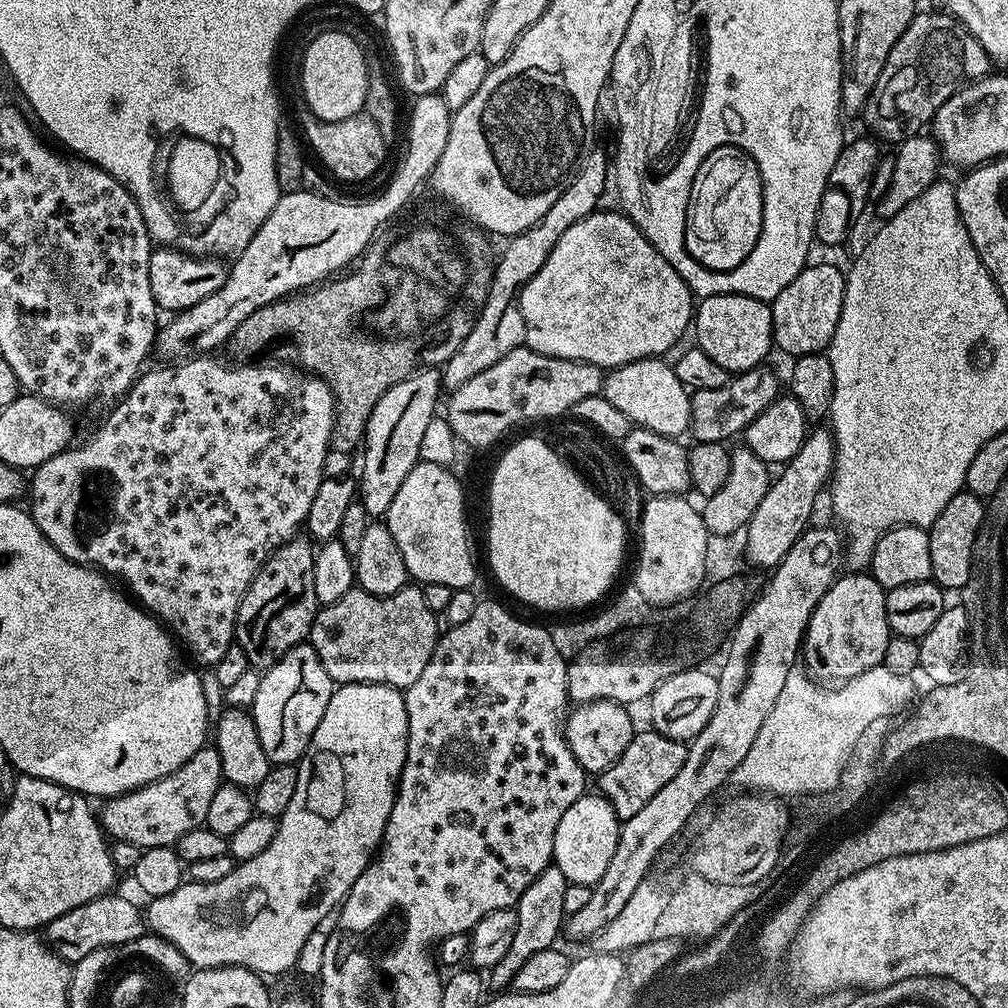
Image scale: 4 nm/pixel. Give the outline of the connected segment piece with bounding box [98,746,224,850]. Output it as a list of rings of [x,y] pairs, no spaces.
[[[205,746],[168,776],[143,784],[134,792],[105,799],[101,803],[104,805],[98,808],[100,827],[113,841],[134,842],[134,846],[141,850],[154,846],[171,848],[184,834],[204,824],[206,809],[223,780],[218,750],[214,746]]]

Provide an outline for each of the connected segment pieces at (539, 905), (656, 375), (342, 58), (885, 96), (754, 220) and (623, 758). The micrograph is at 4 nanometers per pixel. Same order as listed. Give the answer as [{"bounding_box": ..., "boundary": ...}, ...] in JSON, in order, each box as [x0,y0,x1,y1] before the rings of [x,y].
[{"bounding_box":[486,866,568,990],"boundary":[[[550,866],[526,886],[522,898],[518,898],[515,906],[516,929],[514,930],[514,942],[506,950],[506,958],[498,962],[487,973],[486,980],[496,990],[504,990],[511,985],[514,974],[518,974],[518,966],[522,966],[533,954],[539,954],[541,950],[553,947],[557,943],[556,935],[561,935],[566,919],[566,913],[562,910],[562,897],[566,895],[568,880],[555,866]]]},{"bounding_box":[602,359,691,438],"boundary":[[[667,359],[635,360],[611,369],[604,377],[602,395],[608,399],[610,406],[622,410],[622,414],[626,414],[635,427],[673,438],[683,437],[683,432],[689,431],[691,395],[689,389],[678,382],[675,367]]]},{"bounding_box":[300,30,367,120],"boundary":[[[325,30],[311,37],[304,48],[304,57],[300,60],[300,88],[304,91],[304,100],[308,103],[307,111],[319,120],[340,120],[359,113],[366,102],[367,92],[367,57],[359,49],[354,38],[342,32]]]},{"bounding_box":[862,12,990,142],"boundary":[[[941,12],[917,14],[902,38],[894,42],[894,50],[890,50],[886,66],[878,74],[878,82],[862,113],[862,121],[877,141],[899,142],[921,135],[931,125],[942,102],[960,91],[962,85],[989,75],[990,57],[982,50],[978,38],[951,14]]]},{"bounding_box":[684,144,764,272],"boundary":[[[723,144],[698,166],[688,199],[684,241],[686,250],[703,268],[729,272],[754,250],[764,217],[764,183],[758,166],[742,148]]]},{"bounding_box":[598,730,688,822],"boundary":[[[655,730],[647,731],[637,731],[630,746],[626,746],[618,759],[598,776],[599,795],[605,796],[610,806],[614,806],[614,814],[622,822],[634,818],[634,814],[638,814],[638,810],[642,810],[642,806],[646,806],[678,770],[682,770],[682,762],[686,762],[688,744],[685,741],[666,738]]]}]

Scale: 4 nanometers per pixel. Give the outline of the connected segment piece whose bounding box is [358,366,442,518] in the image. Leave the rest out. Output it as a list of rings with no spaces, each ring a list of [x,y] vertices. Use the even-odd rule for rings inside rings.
[[[428,366],[405,380],[400,380],[384,392],[368,419],[363,438],[364,460],[358,479],[358,502],[372,518],[383,517],[394,500],[402,482],[413,466],[420,462],[423,433],[436,412],[436,402],[442,393],[442,374]]]

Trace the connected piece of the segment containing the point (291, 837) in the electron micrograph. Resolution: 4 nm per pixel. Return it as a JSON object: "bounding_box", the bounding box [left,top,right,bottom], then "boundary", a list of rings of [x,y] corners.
{"bounding_box":[146,684,408,978],"boundary":[[[342,684],[333,691],[330,702],[322,714],[322,720],[314,730],[314,734],[308,743],[308,749],[298,761],[296,768],[296,785],[294,794],[286,806],[286,810],[278,818],[272,833],[272,839],[268,841],[257,856],[237,863],[233,871],[218,881],[209,884],[185,882],[179,888],[165,896],[158,896],[147,901],[146,924],[155,935],[160,936],[166,942],[178,946],[182,954],[187,958],[193,969],[202,968],[249,968],[251,972],[261,977],[269,978],[278,972],[284,972],[287,968],[297,967],[297,958],[302,950],[303,943],[310,933],[321,927],[323,920],[328,915],[339,909],[344,903],[345,896],[352,888],[352,884],[362,875],[374,859],[374,853],[379,849],[380,841],[384,839],[384,827],[390,818],[390,810],[396,801],[396,785],[400,783],[400,772],[404,769],[406,754],[408,753],[408,715],[404,705],[404,692],[398,688],[391,688],[388,684]]]}

